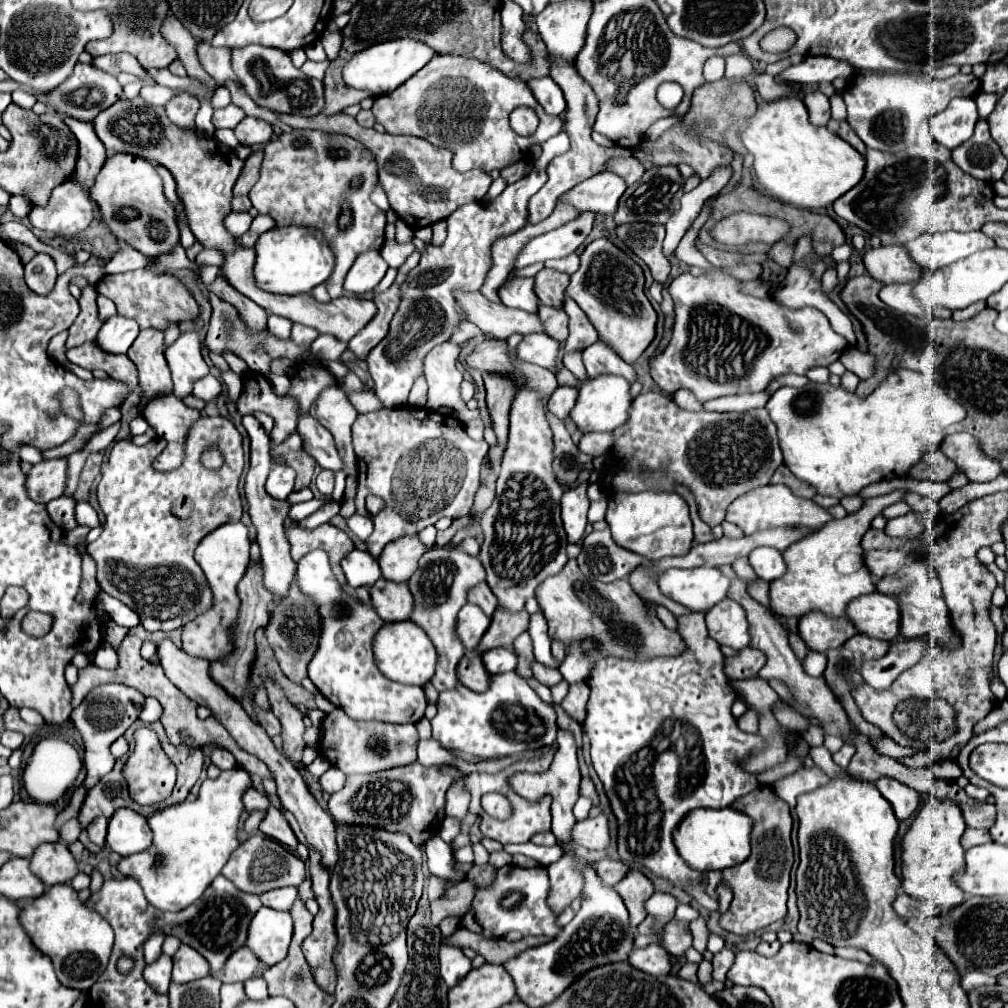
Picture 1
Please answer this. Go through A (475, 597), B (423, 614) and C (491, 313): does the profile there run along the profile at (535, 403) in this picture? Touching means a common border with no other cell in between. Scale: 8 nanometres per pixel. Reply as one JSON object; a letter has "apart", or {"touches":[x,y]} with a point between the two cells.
{"A":{"touches":[488,586]},"B":{"touches":[484,569]},"C":{"touches":[494,336]}}

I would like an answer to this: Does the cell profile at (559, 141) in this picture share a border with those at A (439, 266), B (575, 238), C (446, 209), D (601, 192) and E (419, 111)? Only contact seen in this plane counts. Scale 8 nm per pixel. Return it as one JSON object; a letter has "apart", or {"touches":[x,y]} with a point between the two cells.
{"A":{"touches":[539,166]},"B":"apart","C":"apart","D":"apart","E":{"touches":[551,137]}}

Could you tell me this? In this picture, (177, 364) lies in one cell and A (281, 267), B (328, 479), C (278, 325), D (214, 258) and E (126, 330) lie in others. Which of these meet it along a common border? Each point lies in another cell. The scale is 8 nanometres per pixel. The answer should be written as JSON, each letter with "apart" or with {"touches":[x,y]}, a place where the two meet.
{"A":"apart","B":"apart","C":"apart","D":"apart","E":"apart"}

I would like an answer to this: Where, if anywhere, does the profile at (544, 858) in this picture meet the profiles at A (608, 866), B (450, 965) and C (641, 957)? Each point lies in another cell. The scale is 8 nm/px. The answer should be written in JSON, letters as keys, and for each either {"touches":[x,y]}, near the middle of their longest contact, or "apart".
{"A":"apart","B":"apart","C":"apart"}

